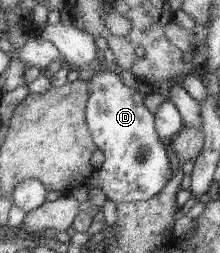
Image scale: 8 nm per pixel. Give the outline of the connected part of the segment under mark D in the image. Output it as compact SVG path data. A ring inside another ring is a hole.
M101 69L96 75L85 77L89 84L89 100L86 102L85 117L90 137L103 153L103 163L91 174L87 188L98 186L108 200L114 203L144 201L157 194L170 179L170 166L165 143L161 142L154 127L154 116L143 103L144 97L135 88L125 86L116 71Z

